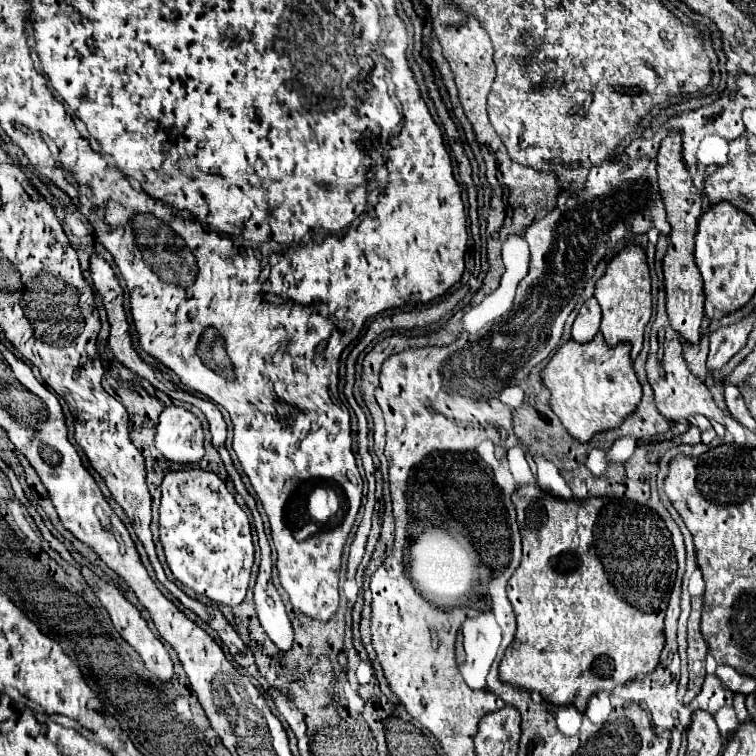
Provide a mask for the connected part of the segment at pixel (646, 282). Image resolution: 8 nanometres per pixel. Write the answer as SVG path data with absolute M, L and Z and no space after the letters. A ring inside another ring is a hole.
M628 244L622 252L618 252L610 260L604 276L596 282L594 298L598 300L598 304L602 308L600 332L606 340L606 344L618 346L620 342L630 342L632 344L632 360L634 360L642 350L644 328L646 328L650 314L652 314L650 272L648 272L644 248L640 248L636 244Z

